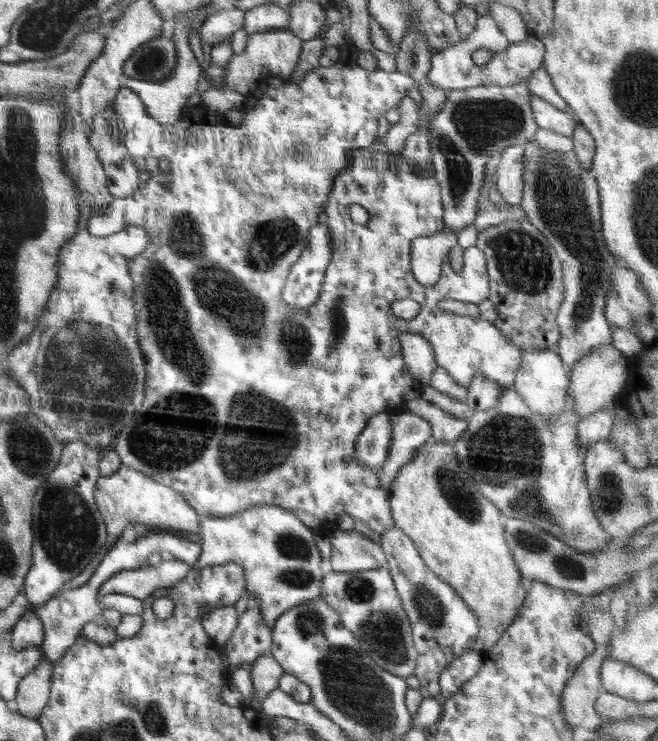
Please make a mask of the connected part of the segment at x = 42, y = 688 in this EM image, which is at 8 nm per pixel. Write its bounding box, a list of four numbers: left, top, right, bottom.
[14,659,54,719]

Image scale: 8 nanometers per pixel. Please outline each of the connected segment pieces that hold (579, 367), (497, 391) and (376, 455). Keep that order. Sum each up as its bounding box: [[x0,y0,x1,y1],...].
[[568,345,628,420],[465,373,507,413],[353,409,431,489]]

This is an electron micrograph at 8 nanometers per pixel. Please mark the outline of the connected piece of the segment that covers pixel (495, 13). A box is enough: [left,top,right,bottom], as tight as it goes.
[489,2,533,42]

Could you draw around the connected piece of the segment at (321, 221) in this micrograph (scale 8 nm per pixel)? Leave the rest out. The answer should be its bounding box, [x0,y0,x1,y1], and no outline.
[281,211,331,308]

